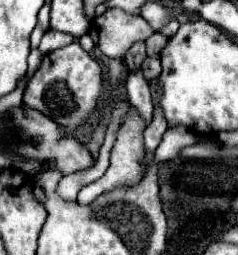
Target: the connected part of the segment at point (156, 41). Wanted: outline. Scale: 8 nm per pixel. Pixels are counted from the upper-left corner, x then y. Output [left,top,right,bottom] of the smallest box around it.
[145,33,169,59]

